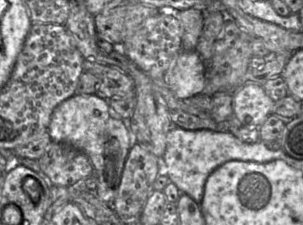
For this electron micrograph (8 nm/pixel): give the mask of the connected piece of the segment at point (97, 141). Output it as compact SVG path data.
M75 94L55 108L48 132L53 142L70 145L87 155L97 177L96 196L112 205L129 150L135 143L127 122L117 117L100 95Z

